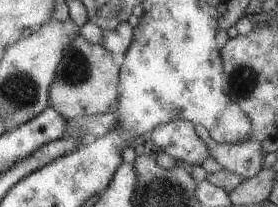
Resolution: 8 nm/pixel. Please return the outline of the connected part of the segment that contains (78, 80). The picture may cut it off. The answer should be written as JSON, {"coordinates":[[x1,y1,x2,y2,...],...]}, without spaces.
{"coordinates":[[77,34,65,49,62,58,58,61,56,74,49,86,49,104,58,114,65,119,70,119,76,115,86,114,88,117,101,115,113,110,116,99,118,98,119,86,119,66,112,61,112,53,107,51,98,43,87,42]]}

